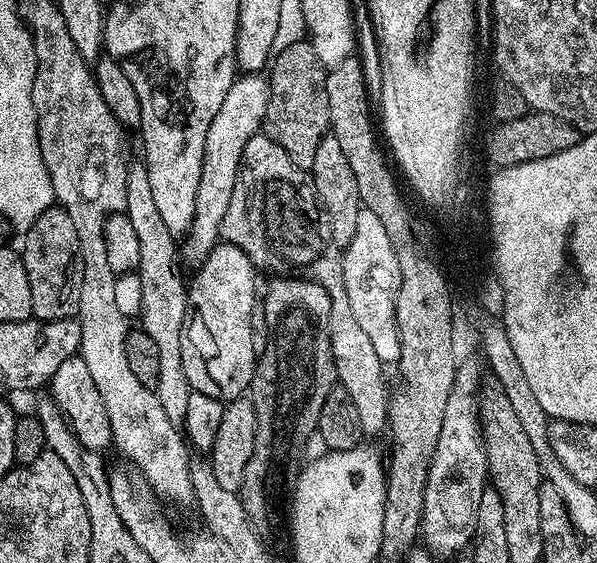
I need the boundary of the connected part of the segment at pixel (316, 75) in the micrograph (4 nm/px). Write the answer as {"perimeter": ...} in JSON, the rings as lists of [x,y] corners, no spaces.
{"perimeter":[[[304,41],[281,49],[270,60],[270,71],[269,109],[265,109],[262,130],[289,153],[293,165],[310,171],[313,157],[317,157],[317,149],[331,125],[329,93],[325,93],[328,68],[317,57],[311,42]]]}

